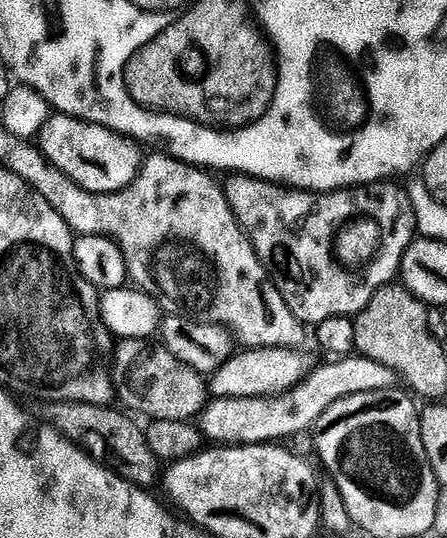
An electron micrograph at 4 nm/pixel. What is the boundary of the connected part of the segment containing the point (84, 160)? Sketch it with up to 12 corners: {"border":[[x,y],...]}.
{"border":[[49,115],[38,147],[88,192],[120,192],[140,173],[137,141]]}

